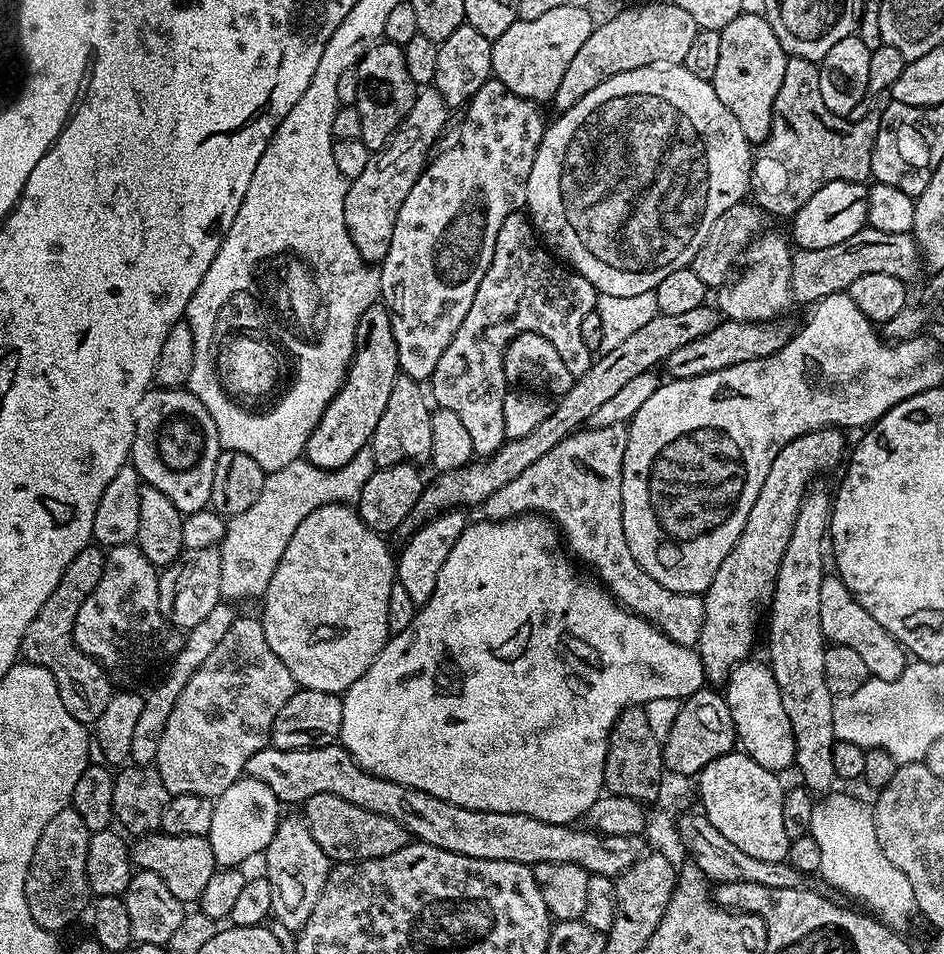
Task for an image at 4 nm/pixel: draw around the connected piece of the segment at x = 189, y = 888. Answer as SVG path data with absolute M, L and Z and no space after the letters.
M163 830L135 837L130 844L130 860L139 871L156 874L174 898L183 902L199 901L206 882L218 871L207 836L171 836Z

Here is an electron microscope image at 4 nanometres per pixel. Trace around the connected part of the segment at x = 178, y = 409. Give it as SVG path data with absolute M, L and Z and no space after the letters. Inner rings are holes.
M162 388L149 390L142 402L138 402L136 411L136 433L130 453L131 467L135 468L141 481L151 488L162 490L170 502L181 514L189 512L203 512L209 507L214 486L214 466L221 454L218 430L214 426L214 418L198 402L198 398L184 388Z

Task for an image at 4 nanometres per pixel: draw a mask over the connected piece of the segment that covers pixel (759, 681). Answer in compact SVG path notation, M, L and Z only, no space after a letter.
M750 656L735 664L725 683L724 697L745 755L777 774L790 768L795 763L796 740L769 663Z

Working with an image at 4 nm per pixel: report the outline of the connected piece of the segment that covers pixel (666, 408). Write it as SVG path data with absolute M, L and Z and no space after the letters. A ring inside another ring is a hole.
M847 291L835 292L824 296L811 309L812 317L800 328L800 333L792 337L782 348L782 352L769 354L763 358L747 360L741 364L731 364L722 370L707 372L694 378L685 380L669 379L661 383L654 390L650 398L642 403L637 413L631 418L627 425L628 445L625 450L624 468L622 476L622 526L625 530L626 542L629 544L630 554L636 559L637 565L668 590L676 592L703 594L714 579L718 566L722 560L731 552L731 548L738 542L746 526L747 515L754 506L758 492L770 471L771 463L778 457L780 448L786 446L791 440L798 439L807 432L816 429L839 429L860 428L864 430L873 423L875 412L881 412L883 416L891 408L892 395L890 386L882 382L882 374L878 369L882 366L882 350L876 348L874 333L868 332L866 317L860 316L857 308L852 308L852 299L848 297ZM864 372L864 380L855 384L854 381Z

